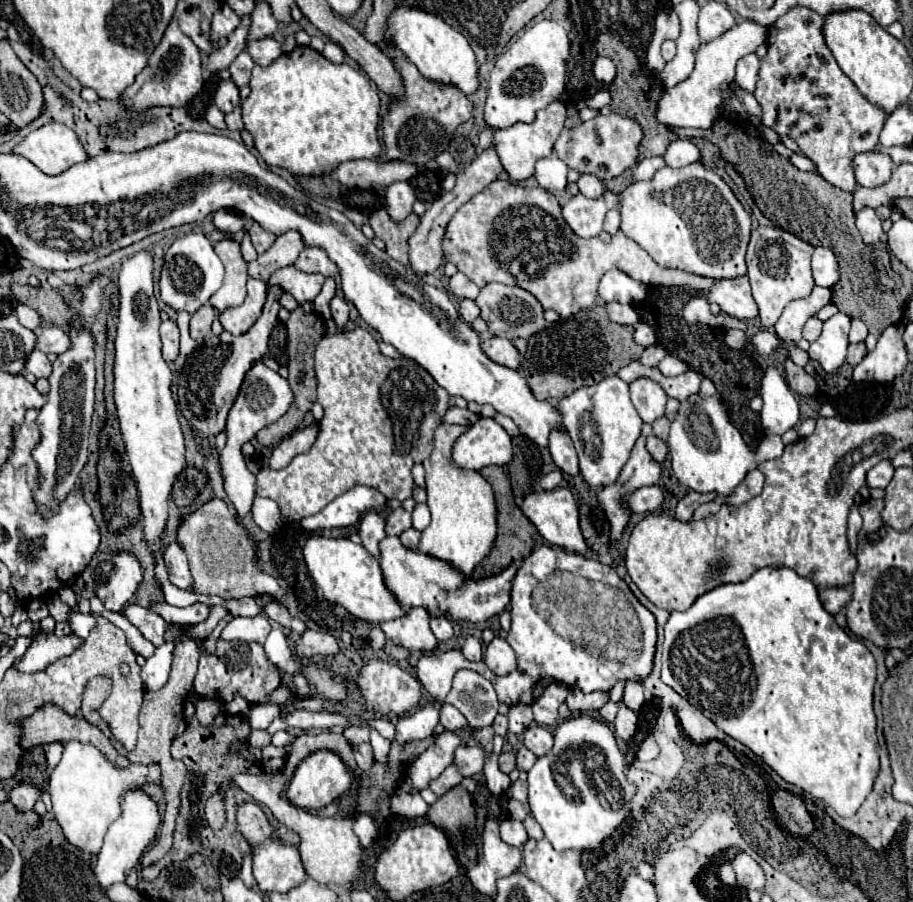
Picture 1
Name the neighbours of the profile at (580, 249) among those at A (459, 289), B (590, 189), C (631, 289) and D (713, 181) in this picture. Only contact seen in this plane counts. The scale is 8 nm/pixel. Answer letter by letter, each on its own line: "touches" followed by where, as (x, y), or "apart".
A: touches (469, 279)
B: apart
C: touches (624, 273)
D: touches (662, 266)

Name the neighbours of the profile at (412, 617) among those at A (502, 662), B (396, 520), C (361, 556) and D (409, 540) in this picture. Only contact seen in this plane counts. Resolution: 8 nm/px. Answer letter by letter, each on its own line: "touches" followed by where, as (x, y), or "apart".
A: apart
B: apart
C: touches (390, 619)
D: apart

